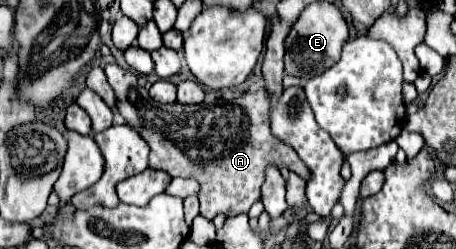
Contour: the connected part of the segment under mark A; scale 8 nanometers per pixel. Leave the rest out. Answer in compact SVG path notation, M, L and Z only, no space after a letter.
M116 63L106 65L106 77L116 93L116 107L118 113L126 119L126 125L130 125L134 131L140 133L140 137L150 145L150 167L166 171L172 177L190 177L200 183L200 215L206 219L214 219L216 215L234 217L240 213L248 213L248 209L260 201L260 187L266 177L266 167L286 167L294 173L298 173L302 179L306 179L306 165L294 155L292 147L286 147L286 143L278 143L270 135L270 95L264 87L260 87L254 93L242 93L234 97L232 101L222 99L218 91L206 91L204 103L198 105L158 105L150 99L148 91L138 87L138 77L132 71L126 71L118 67Z

